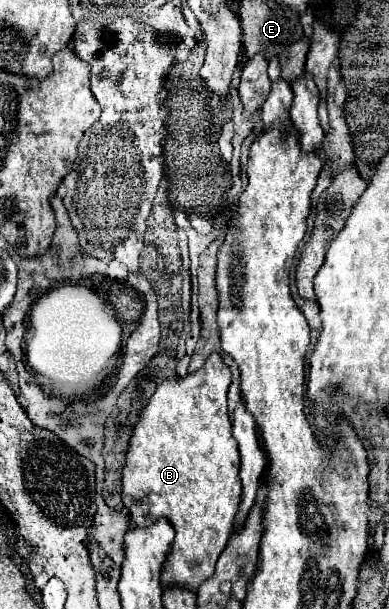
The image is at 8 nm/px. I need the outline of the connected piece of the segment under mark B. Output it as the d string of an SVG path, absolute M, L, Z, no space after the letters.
M213 353L207 363L187 375L187 377L175 377L175 379L167 379L163 381L157 391L153 393L151 401L147 403L145 411L141 413L141 419L139 423L135 425L133 429L133 435L131 435L131 441L129 441L129 449L127 449L127 465L123 469L123 503L125 507L129 509L129 515L131 519L135 521L137 527L147 527L147 525L153 525L159 517L167 519L173 529L175 529L175 541L173 541L173 549L165 561L165 567L163 567L163 573L161 573L161 585L163 587L171 587L171 585L177 585L177 587L187 587L191 591L197 591L197 587L209 579L213 573L215 573L215 563L221 555L221 551L225 549L229 537L233 535L233 529L235 529L235 515L237 515L237 509L239 509L239 503L241 503L241 481L239 481L239 449L237 449L237 441L233 439L233 433L231 433L231 421L229 421L229 413L227 413L227 389L231 385L231 371L229 367L225 367L223 359Z

